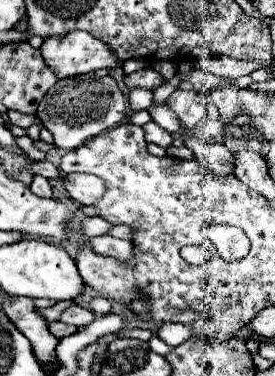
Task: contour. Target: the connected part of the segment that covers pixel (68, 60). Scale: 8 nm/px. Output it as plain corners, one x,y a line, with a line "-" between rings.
79,30
67,36
45,38
41,54
57,78
89,74
99,68
113,68
121,64
105,42
99,42
97,38

